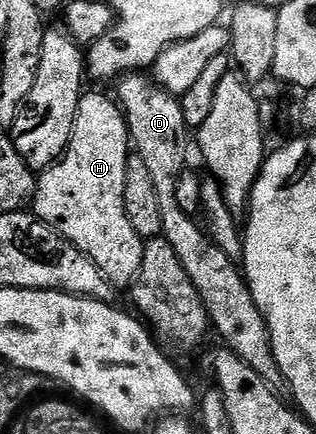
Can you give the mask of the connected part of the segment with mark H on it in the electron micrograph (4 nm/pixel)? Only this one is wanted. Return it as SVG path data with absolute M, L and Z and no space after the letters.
M86 90L82 94L79 109L75 113L75 125L69 147L52 167L40 172L31 211L58 235L62 235L69 243L89 255L114 288L121 289L128 288L137 278L145 245L135 233L135 229L131 229L131 221L127 221L125 208L125 178L131 154L129 124L125 121L125 112L110 96L109 99L101 91Z

